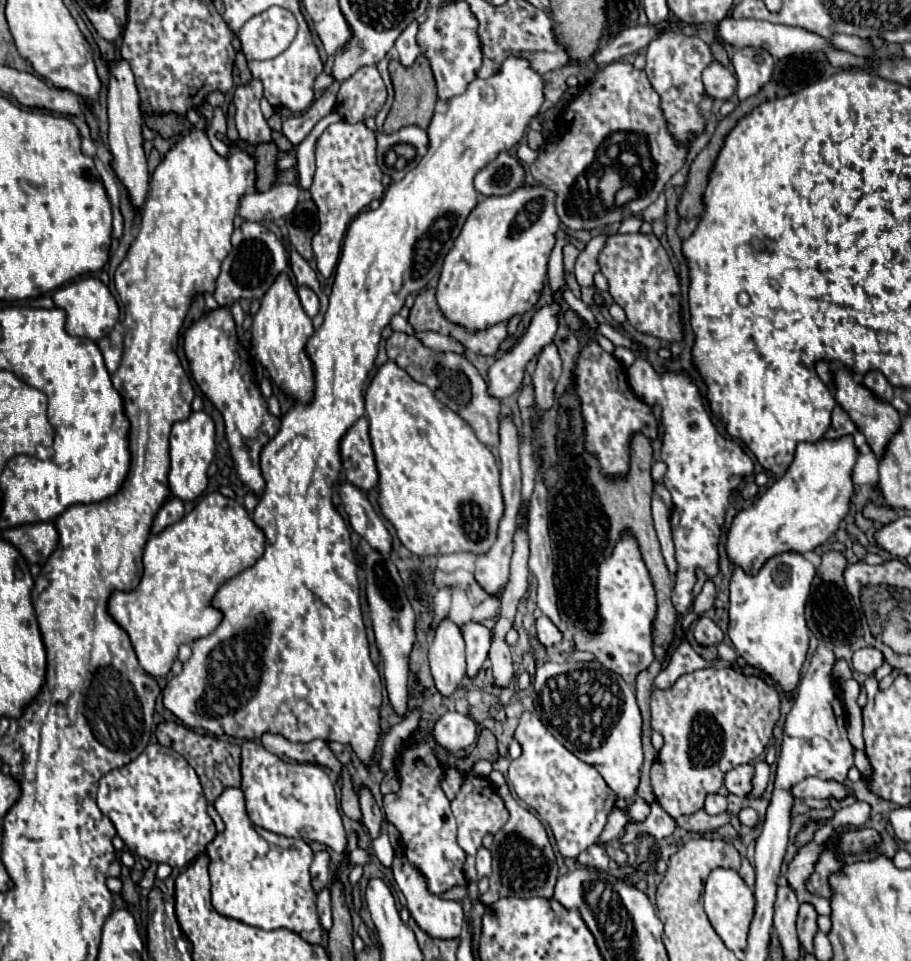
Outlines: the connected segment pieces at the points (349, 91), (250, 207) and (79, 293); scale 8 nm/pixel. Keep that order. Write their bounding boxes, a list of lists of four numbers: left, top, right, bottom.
[[334,66,388,122],[238,184,298,222],[54,276,118,340]]

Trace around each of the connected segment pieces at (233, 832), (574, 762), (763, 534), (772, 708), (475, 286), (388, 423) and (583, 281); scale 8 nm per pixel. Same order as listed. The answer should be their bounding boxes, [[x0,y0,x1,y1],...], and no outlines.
[[208,788,322,944],[508,712,616,858],[726,436,858,574],[650,668,780,818],[438,184,560,330],[364,360,504,556],[576,234,608,288]]

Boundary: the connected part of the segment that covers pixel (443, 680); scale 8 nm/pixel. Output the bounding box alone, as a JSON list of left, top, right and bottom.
[430,618,466,696]

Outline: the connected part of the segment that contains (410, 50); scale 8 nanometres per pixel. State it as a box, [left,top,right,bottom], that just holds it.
[395,22,422,66]

